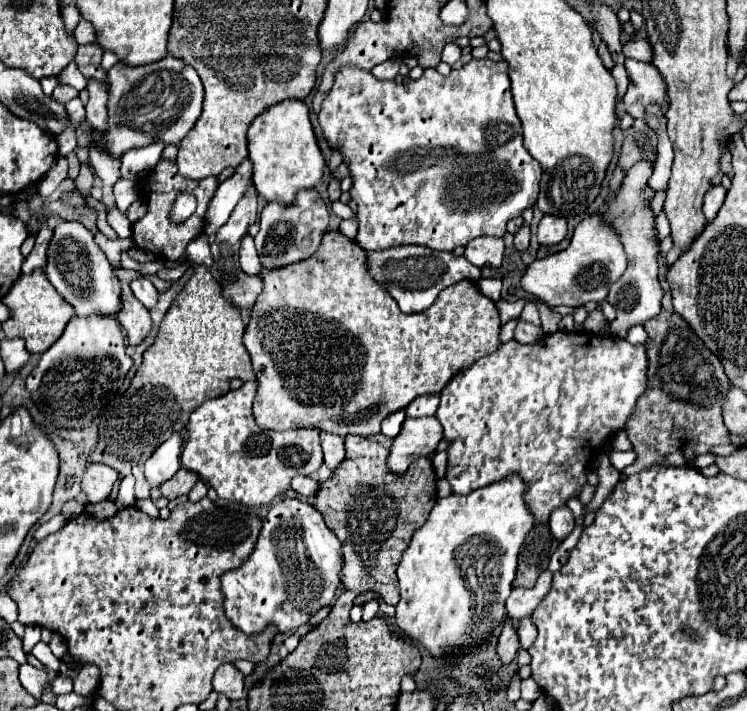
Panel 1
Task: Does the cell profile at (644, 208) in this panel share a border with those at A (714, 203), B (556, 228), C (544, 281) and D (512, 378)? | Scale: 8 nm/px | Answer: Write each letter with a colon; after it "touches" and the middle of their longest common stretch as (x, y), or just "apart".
A: apart
B: apart
C: touches (622, 246)
D: touches (616, 335)

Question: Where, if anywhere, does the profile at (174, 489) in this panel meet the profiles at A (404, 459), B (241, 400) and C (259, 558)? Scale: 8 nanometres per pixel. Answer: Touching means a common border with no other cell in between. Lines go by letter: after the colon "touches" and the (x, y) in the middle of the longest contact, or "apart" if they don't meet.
A: apart
B: touches (191, 471)
C: apart

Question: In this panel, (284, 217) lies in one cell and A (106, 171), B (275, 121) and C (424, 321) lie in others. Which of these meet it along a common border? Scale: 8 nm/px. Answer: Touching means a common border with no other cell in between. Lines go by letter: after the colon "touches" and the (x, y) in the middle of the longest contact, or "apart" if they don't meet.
A: apart
B: touches (293, 198)
C: touches (299, 260)

